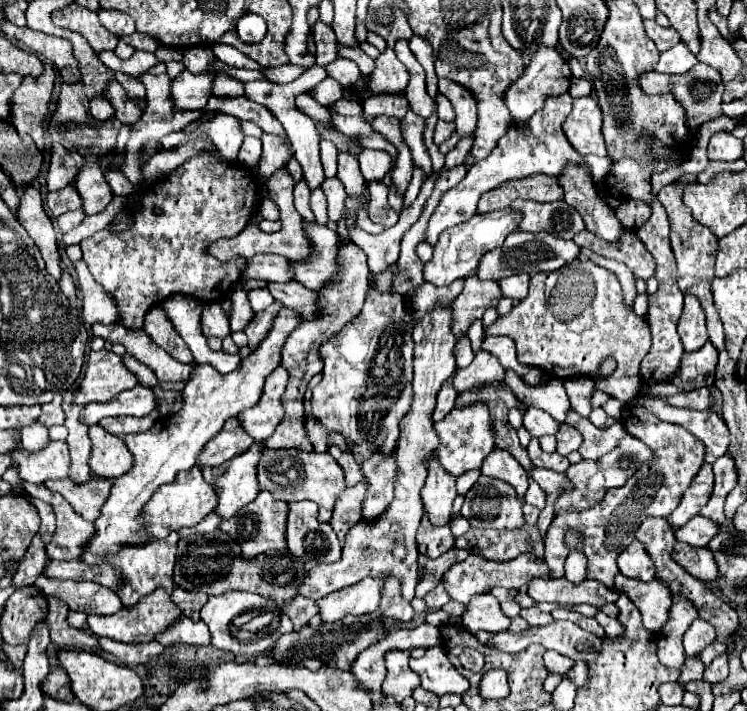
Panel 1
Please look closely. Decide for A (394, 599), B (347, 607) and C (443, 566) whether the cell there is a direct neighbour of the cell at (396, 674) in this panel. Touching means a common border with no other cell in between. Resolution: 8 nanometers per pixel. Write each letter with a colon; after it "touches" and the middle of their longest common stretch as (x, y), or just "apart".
A: apart
B: apart
C: apart

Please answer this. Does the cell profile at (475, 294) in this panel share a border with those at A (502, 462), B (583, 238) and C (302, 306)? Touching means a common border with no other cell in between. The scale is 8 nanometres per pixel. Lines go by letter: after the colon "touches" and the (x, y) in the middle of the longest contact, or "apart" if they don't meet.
A: apart
B: apart
C: apart

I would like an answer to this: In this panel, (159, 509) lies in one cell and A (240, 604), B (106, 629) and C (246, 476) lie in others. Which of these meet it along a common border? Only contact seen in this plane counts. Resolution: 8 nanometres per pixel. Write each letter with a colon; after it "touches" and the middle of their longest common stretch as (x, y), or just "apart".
A: apart
B: apart
C: touches (212, 486)

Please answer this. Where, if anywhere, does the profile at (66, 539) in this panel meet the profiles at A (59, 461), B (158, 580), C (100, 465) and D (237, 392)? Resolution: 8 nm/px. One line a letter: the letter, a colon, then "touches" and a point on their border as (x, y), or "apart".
A: touches (33, 483)
B: touches (64, 560)
C: apart
D: touches (88, 539)

